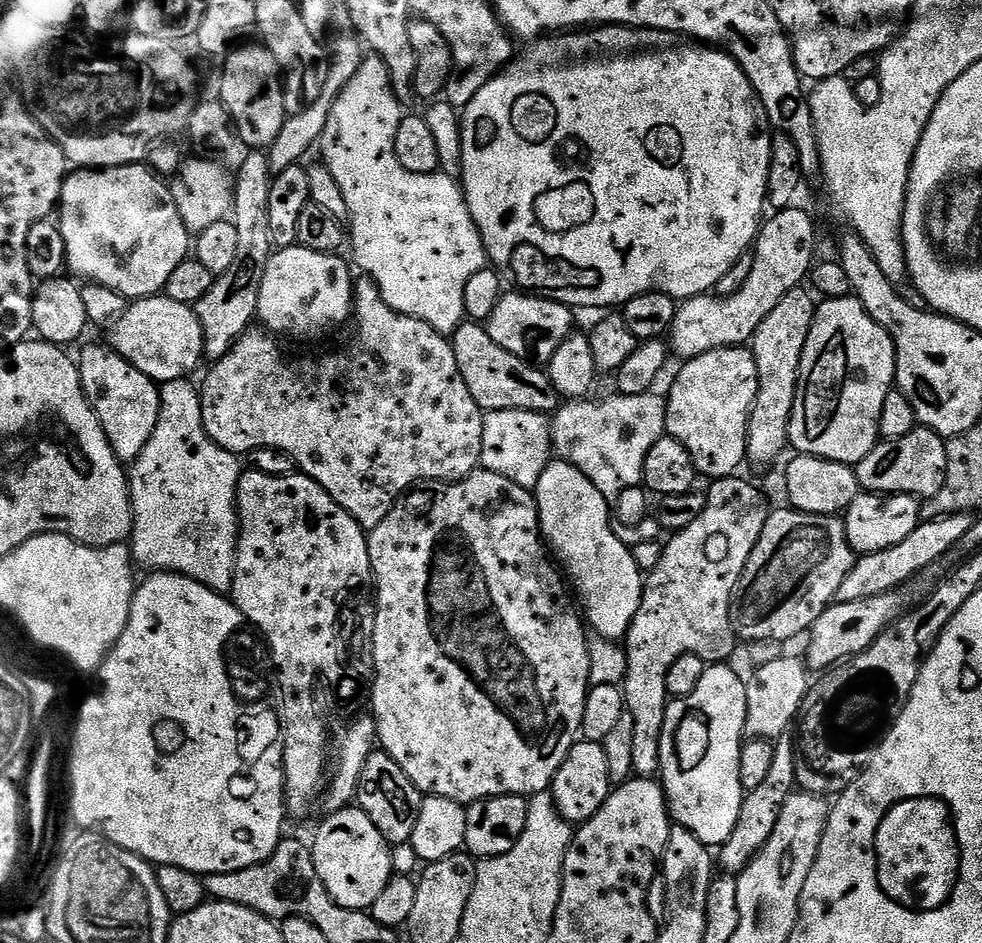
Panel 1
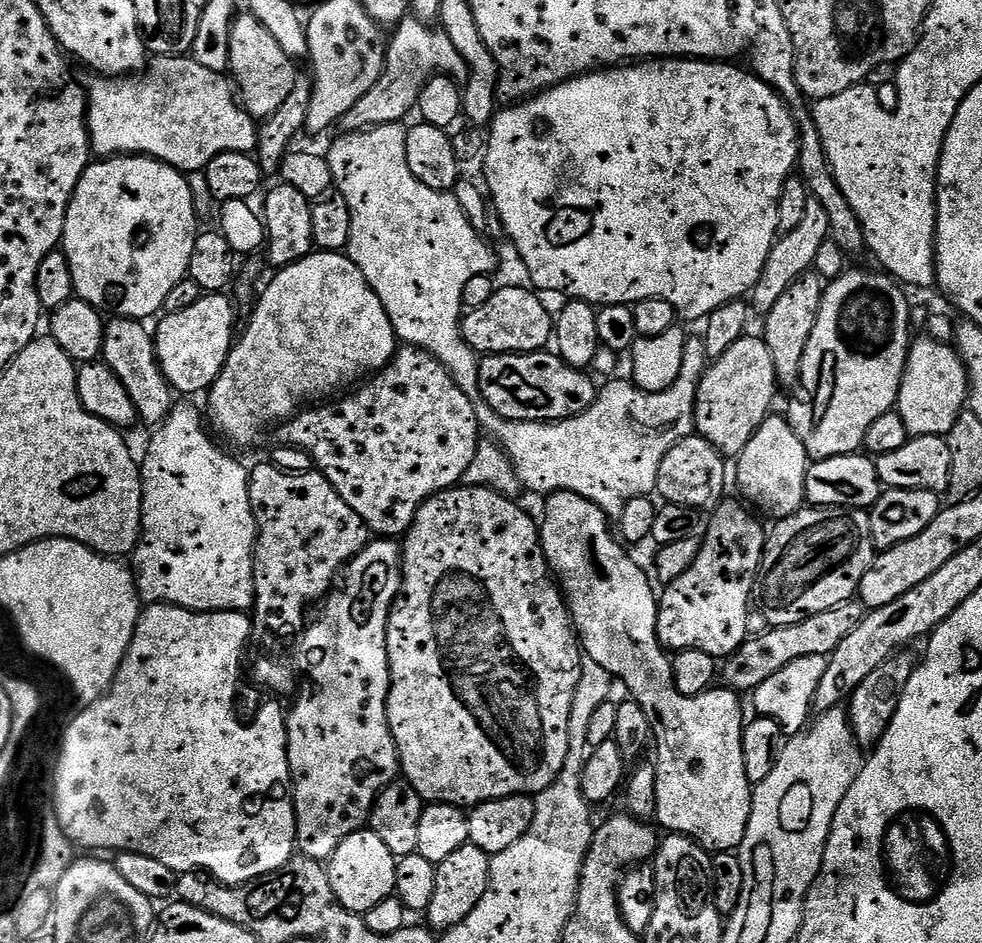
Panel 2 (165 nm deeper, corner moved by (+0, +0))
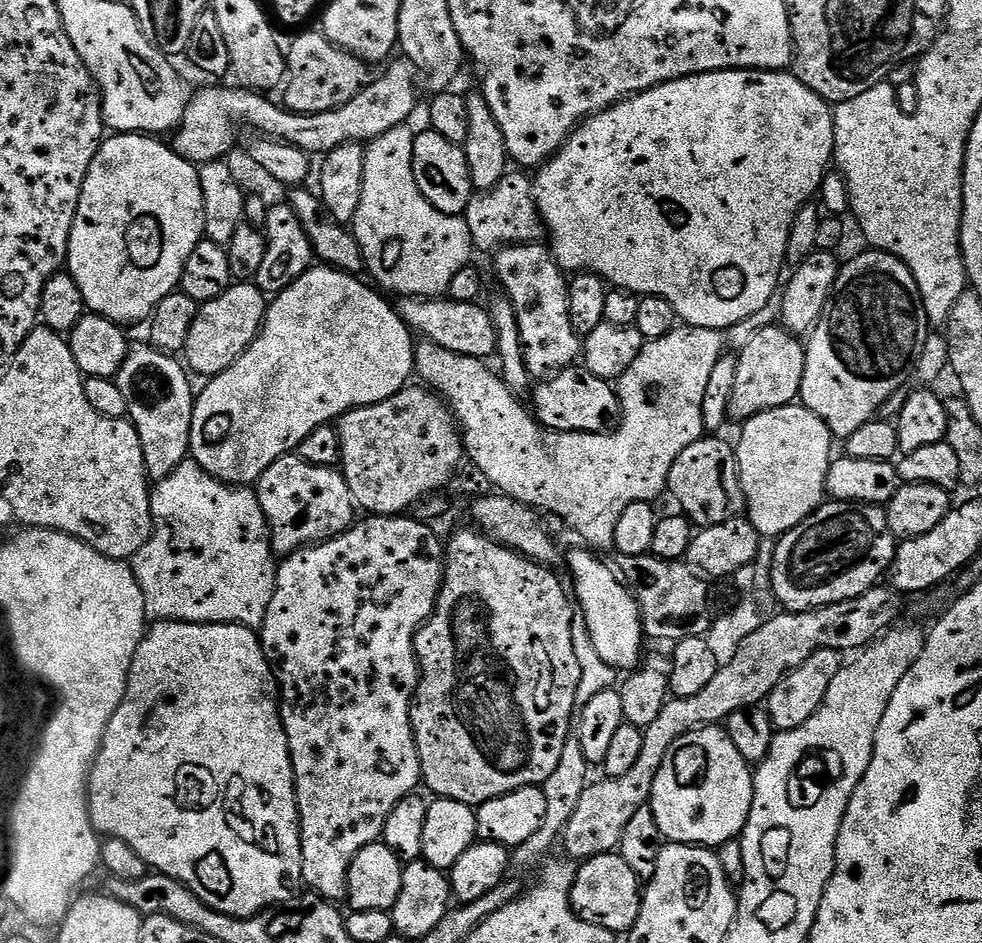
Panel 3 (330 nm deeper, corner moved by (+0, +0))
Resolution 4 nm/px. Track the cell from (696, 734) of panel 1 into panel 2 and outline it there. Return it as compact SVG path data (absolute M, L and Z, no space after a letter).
M554 492L545 500L548 501L544 504L544 521L541 519L538 524L540 545L544 547L555 579L562 582L583 655L594 658L594 662L598 662L598 666L617 681L624 680L625 686L632 691L629 692L631 699L637 700L652 720L658 786L655 819L660 820L659 827L668 828L664 830L669 833L689 837L713 853L739 849L746 834L754 791L742 762L746 715L740 709L741 697L727 686L713 686L697 696L683 696L676 689L669 653L656 637L655 623L650 622L658 611L657 589L652 589L650 576L648 581L647 574L624 553L625 545L608 533L610 517L597 504L573 492Z

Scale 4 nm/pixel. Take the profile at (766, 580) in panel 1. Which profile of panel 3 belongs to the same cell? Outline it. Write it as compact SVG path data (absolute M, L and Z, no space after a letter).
M845 500L824 502L800 524L777 539L772 570L772 592L789 612L808 612L811 608L830 606L858 598L877 587L896 553L896 535L890 530L887 511L874 504L851 504Z

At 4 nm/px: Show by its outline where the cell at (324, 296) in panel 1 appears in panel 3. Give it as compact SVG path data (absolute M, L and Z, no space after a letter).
M313 266L289 288L275 293L276 301L267 305L259 336L225 372L211 377L195 397L190 456L202 470L224 484L255 485L274 462L295 453L310 430L339 421L351 408L386 402L409 387L408 379L413 379L416 367L413 333L399 311L393 305L391 308L371 283L363 284L360 279L337 268Z

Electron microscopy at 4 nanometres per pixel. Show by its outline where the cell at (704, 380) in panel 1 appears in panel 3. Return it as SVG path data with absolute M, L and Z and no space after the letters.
M783 326L762 329L738 352L738 375L734 377L734 394L730 394L728 415L745 422L752 416L791 405L799 397L804 373L805 345Z

